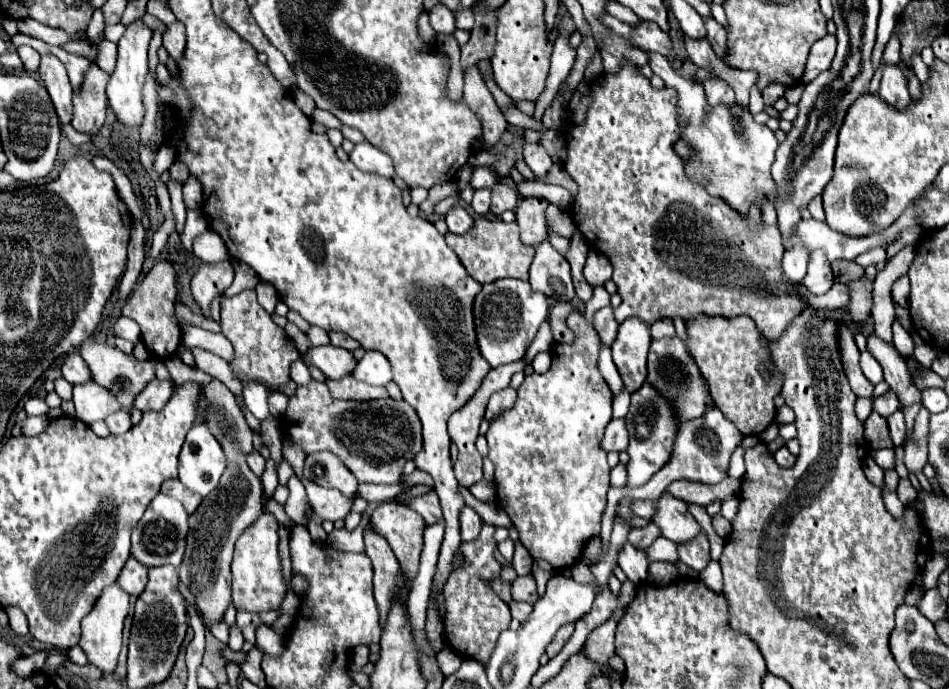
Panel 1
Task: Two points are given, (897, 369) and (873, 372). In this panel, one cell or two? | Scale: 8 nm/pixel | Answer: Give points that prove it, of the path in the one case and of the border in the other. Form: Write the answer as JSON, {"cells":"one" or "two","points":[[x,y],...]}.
{"cells":"two","points":[[867,350],[883,368],[884,380]]}

